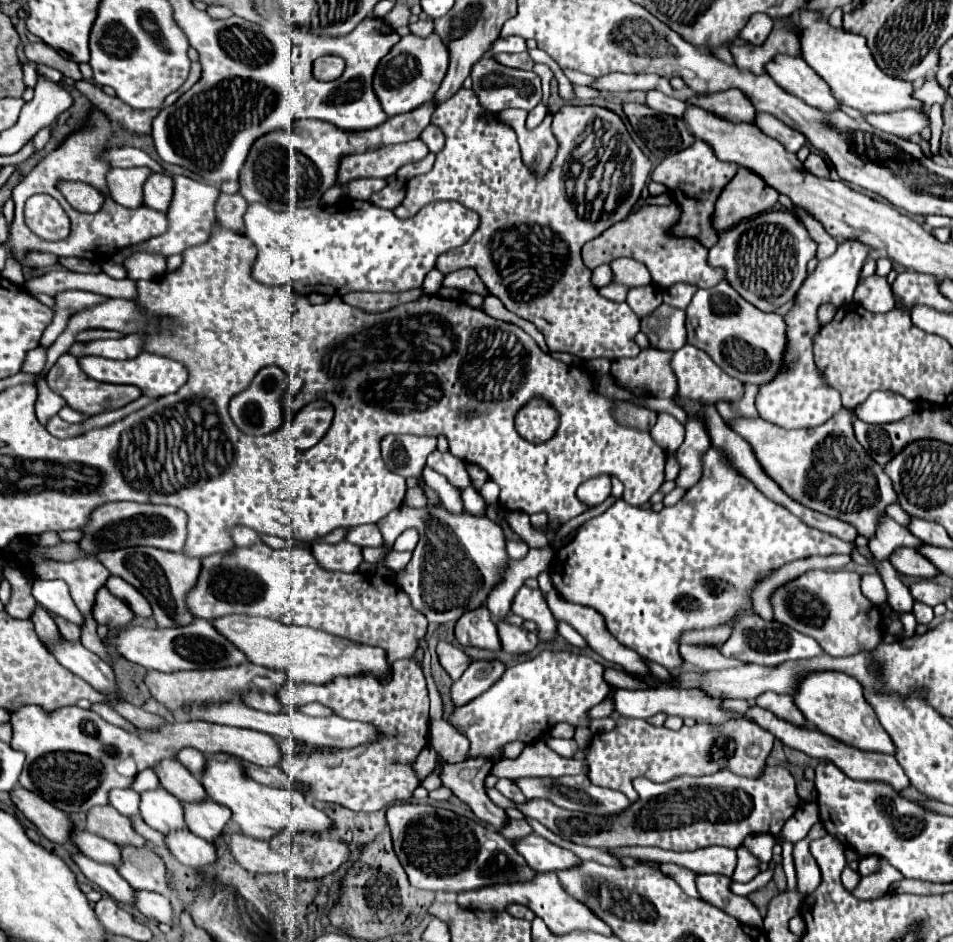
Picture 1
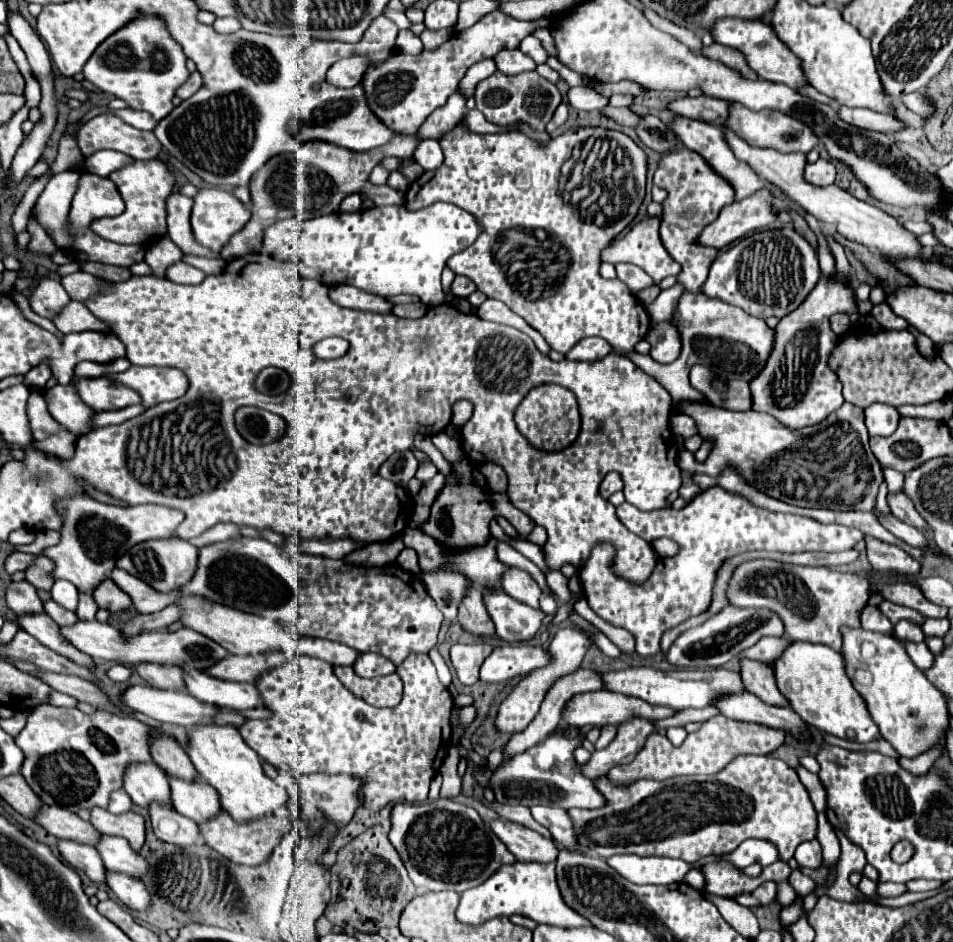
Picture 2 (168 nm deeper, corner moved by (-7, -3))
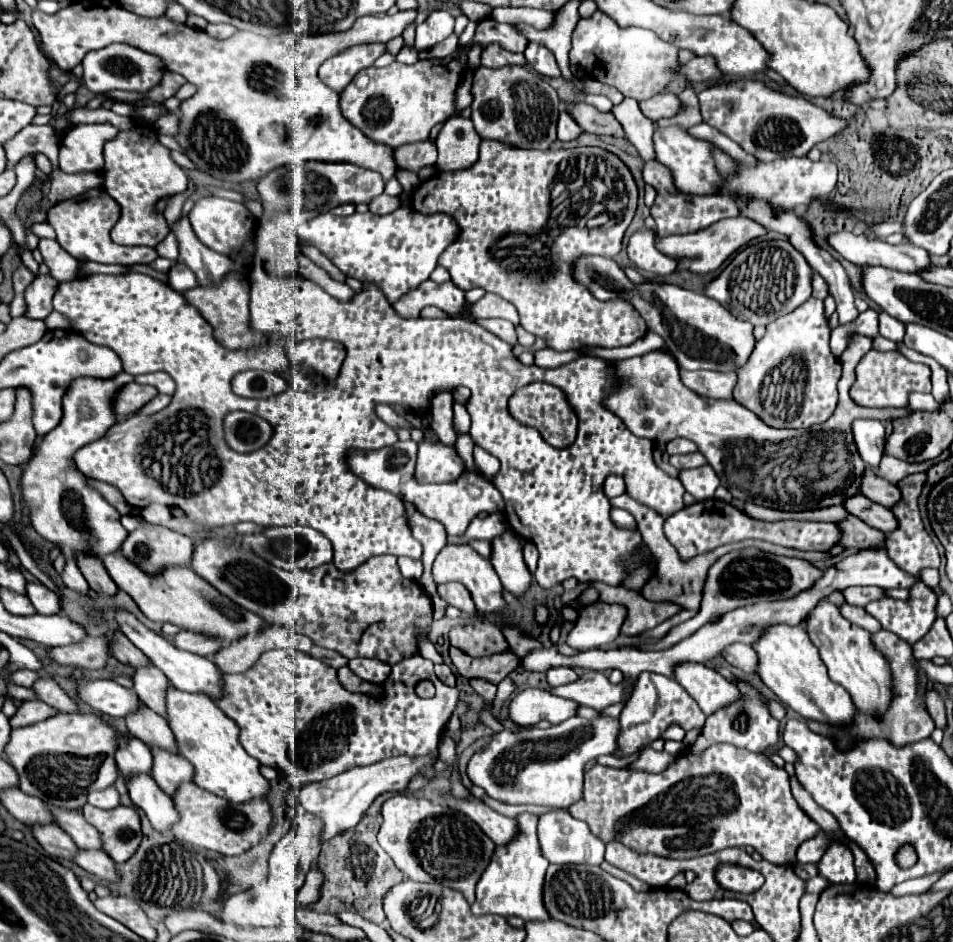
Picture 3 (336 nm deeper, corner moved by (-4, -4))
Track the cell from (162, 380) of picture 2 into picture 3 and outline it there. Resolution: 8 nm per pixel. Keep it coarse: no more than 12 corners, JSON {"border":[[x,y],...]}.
{"border":[[166,372],[140,374],[134,382],[154,386],[160,394],[176,392]]}

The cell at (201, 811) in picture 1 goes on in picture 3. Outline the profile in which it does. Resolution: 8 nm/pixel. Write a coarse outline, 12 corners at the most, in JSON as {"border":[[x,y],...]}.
{"border":[[158,748],[152,778],[174,796],[180,784],[194,782],[194,768],[184,756]]}

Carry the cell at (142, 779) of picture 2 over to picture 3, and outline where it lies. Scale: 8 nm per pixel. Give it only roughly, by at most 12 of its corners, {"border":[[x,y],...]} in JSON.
{"border":[[128,734],[116,754],[126,780],[150,774],[152,750]]}

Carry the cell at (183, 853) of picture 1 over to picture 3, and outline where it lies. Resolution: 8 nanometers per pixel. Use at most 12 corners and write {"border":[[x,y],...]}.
{"border":[[152,776],[126,782],[156,832],[170,832],[178,810]]}

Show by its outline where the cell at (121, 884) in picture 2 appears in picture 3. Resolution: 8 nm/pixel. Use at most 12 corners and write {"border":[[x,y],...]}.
{"border":[[80,850],[74,862],[98,880],[118,884],[106,852]]}

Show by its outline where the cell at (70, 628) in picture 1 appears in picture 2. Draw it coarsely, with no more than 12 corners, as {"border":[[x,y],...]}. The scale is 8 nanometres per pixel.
{"border":[[53,599],[43,603],[45,613],[57,625],[73,625],[77,615]]}

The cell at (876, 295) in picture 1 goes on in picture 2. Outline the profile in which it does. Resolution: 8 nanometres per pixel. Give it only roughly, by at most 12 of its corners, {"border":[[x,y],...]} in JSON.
{"border":[[887,303],[875,305],[871,315],[891,331],[907,329],[909,323],[893,315]]}

